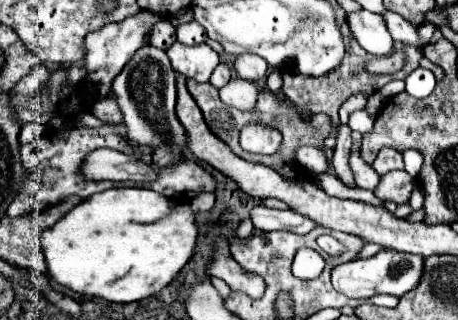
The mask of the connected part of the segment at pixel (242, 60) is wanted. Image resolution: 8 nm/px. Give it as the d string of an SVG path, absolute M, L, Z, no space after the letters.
M236 54L236 56L232 56L230 66L238 74L238 78L244 78L250 82L260 80L268 70L266 62L254 54Z

